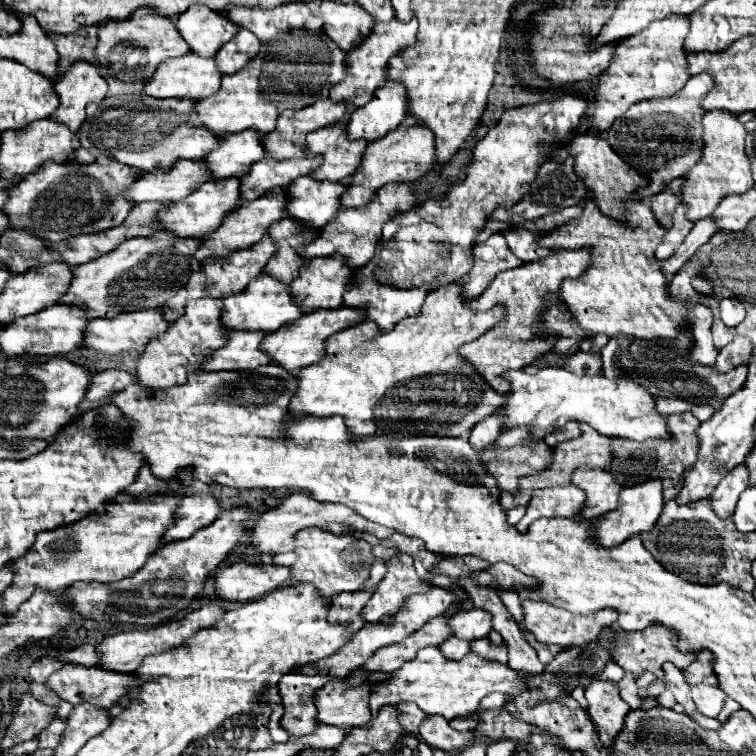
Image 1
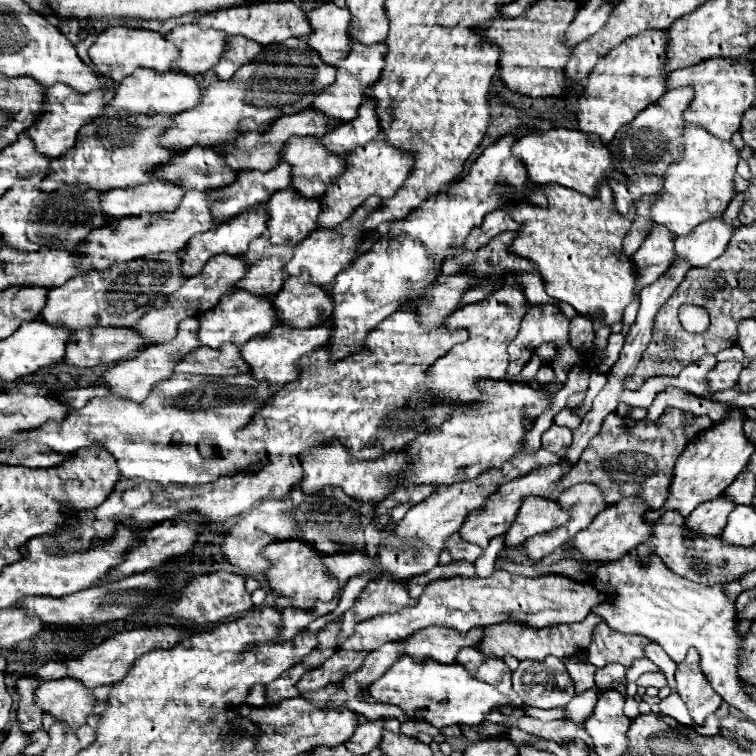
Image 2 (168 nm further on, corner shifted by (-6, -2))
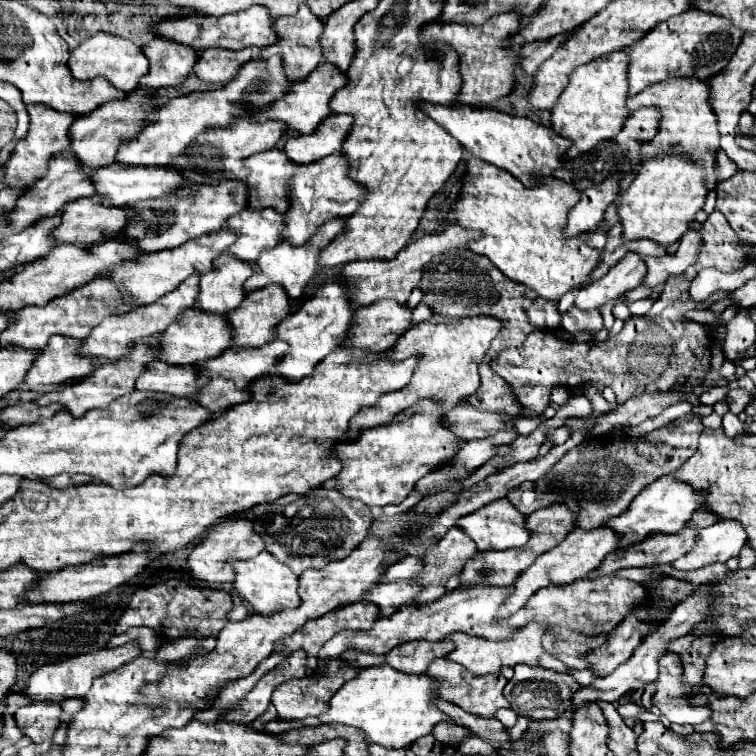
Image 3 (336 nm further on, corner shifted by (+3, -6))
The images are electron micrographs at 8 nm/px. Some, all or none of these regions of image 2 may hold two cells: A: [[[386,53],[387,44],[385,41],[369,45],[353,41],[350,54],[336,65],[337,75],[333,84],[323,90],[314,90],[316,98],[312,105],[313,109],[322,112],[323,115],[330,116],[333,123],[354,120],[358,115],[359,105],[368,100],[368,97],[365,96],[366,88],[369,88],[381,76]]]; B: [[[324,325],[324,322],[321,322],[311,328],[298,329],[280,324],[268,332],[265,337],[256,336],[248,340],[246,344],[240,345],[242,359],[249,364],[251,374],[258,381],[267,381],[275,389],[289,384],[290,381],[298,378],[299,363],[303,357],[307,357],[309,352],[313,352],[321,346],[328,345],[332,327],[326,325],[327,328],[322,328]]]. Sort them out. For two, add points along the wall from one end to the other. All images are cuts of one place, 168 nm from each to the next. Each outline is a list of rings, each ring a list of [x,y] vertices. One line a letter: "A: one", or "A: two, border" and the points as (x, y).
A: one
B: one

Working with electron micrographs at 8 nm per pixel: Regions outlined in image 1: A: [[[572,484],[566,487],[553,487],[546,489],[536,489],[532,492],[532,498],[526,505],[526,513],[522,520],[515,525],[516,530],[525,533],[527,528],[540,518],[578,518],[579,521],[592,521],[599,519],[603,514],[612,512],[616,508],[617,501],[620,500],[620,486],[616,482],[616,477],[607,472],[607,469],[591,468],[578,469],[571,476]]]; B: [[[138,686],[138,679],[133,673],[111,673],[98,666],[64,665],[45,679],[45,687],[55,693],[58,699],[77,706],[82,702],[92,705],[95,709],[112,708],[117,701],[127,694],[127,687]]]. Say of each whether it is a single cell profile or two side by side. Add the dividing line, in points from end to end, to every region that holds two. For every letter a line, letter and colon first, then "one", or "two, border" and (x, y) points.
A: two, border (572, 484), (578, 487), (584, 495), (583, 506), (579, 511), (578, 517)
B: one

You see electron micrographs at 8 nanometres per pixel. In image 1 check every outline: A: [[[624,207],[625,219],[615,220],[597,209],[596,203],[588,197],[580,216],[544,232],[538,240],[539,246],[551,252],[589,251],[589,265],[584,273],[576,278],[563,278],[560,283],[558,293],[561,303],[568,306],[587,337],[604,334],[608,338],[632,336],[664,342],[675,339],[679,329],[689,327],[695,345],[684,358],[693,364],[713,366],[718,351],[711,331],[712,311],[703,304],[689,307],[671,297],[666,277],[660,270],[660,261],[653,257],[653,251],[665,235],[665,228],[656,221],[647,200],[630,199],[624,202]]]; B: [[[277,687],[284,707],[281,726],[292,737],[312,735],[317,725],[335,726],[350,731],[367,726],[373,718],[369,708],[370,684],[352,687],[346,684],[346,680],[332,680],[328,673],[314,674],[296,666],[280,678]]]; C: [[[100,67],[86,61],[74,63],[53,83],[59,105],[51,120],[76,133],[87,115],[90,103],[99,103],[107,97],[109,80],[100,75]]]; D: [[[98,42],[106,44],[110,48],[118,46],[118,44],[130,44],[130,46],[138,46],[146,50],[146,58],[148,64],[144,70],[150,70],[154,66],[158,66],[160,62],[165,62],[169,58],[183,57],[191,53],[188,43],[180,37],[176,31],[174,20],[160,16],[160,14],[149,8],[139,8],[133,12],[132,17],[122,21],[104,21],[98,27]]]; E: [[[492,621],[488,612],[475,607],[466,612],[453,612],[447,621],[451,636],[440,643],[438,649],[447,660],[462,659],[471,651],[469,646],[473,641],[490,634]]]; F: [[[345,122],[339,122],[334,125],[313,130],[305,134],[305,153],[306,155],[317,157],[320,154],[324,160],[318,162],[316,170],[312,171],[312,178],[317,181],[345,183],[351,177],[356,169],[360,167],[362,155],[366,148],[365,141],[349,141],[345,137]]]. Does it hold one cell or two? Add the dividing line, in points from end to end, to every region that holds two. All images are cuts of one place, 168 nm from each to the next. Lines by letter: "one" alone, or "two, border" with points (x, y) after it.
A: one
B: two, border (330, 678), (312, 696), (316, 709), (313, 719), (317, 724)
C: one
D: one
E: one
F: one

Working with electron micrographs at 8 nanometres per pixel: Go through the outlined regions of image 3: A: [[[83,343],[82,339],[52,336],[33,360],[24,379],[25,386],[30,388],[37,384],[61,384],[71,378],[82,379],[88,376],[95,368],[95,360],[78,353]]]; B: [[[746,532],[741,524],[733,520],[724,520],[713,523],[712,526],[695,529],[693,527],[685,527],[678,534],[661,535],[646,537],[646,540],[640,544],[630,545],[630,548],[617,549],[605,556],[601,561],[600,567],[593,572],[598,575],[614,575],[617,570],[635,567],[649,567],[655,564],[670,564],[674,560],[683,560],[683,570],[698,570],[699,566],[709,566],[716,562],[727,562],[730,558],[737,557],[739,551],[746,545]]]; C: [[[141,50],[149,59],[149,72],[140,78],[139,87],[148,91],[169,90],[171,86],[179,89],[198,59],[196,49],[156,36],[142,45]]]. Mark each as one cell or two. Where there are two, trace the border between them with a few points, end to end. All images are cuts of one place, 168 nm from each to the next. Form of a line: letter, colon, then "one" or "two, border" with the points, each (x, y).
A: one
B: two, border (698, 529), (695, 542), (690, 550), (677, 558)
C: one

